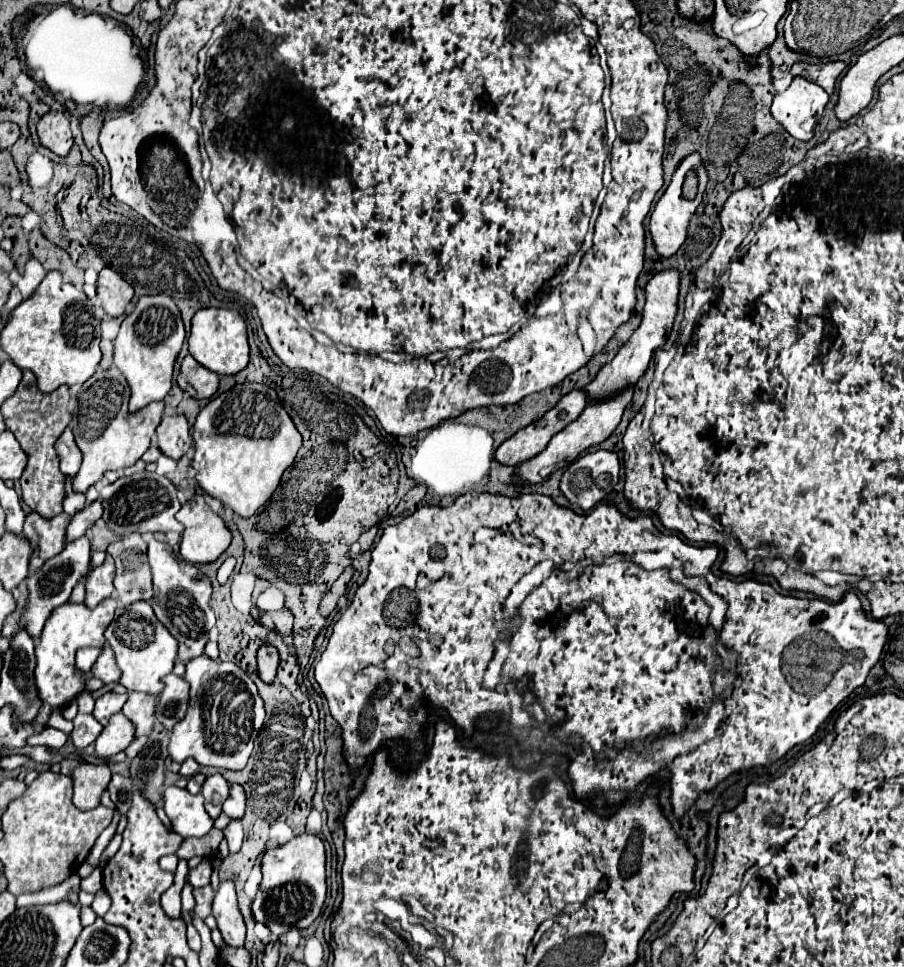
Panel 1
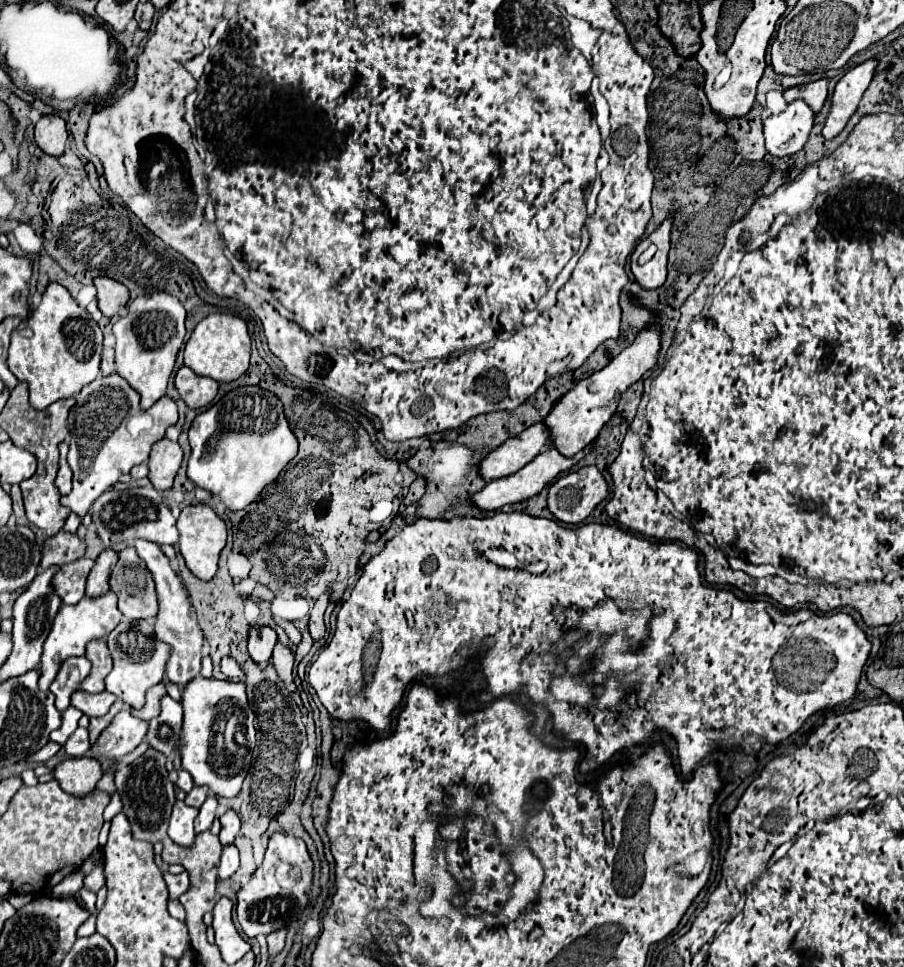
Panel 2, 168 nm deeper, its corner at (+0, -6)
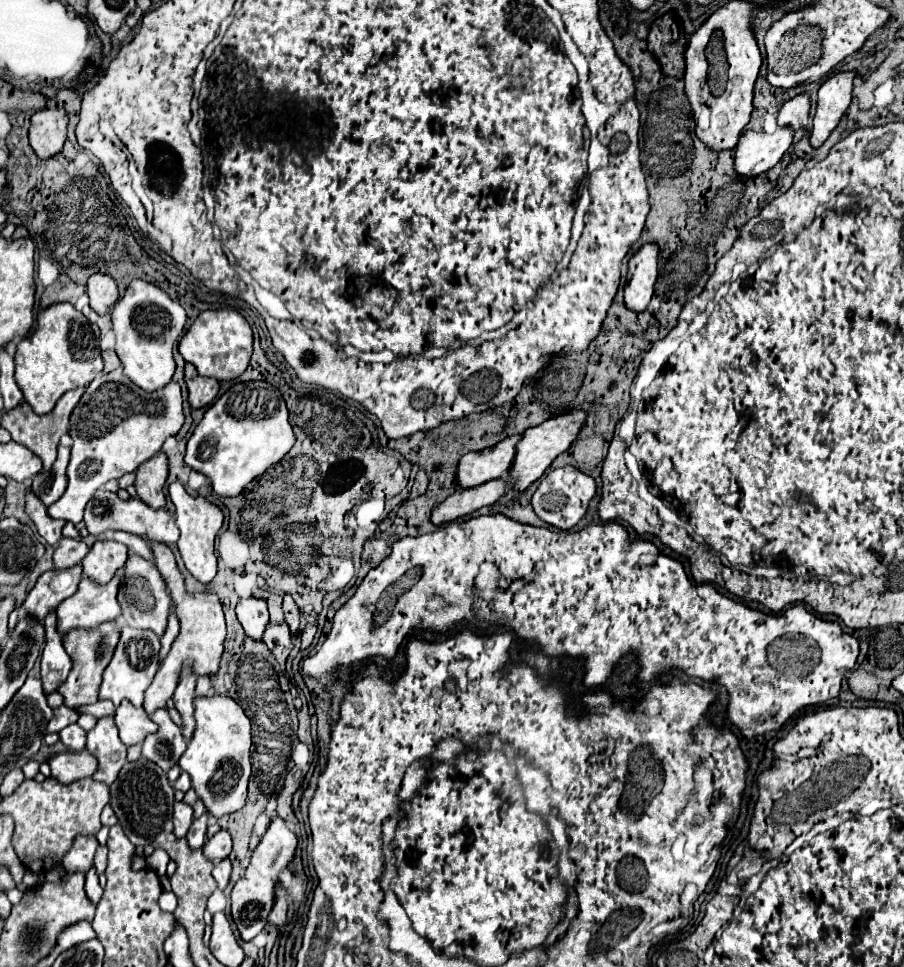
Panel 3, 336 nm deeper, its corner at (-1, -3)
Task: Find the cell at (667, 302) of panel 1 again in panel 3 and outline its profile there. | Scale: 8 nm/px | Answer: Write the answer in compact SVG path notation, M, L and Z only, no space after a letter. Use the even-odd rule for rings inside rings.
M576 408L576 410L570 410L566 414L556 414L556 416L550 416L546 422L542 422L540 426L534 426L534 428L528 428L524 432L524 438L518 442L516 446L516 458L514 458L514 464L510 468L510 482L516 484L518 490L526 490L534 480L538 480L546 468L554 462L556 456L564 454L572 442L578 438L580 430L584 428L586 424L586 412Z

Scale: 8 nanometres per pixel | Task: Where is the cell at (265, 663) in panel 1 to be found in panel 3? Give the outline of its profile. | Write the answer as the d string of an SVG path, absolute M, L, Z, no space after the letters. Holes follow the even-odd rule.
M256 598L240 600L238 606L236 606L236 614L238 614L238 620L240 620L244 632L254 640L262 640L266 626L270 622L266 602L256 600Z

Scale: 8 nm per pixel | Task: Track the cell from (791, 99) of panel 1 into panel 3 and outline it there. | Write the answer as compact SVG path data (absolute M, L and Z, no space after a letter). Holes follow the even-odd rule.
M780 126L774 134L746 130L736 146L736 172L744 178L758 176L780 162L784 152L792 146L794 132Z

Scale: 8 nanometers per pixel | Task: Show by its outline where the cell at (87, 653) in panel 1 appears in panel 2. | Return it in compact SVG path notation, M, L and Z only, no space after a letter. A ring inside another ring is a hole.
M69 657L61 663L55 681L51 683L51 693L55 695L55 707L63 713L69 707L71 693L77 691L79 683L89 675L91 663L85 657Z

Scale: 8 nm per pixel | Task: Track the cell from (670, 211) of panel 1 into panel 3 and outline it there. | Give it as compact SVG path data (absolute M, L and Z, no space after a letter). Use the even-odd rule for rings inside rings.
M656 242L642 244L628 260L628 280L624 286L624 302L630 310L646 310L658 280L660 248Z

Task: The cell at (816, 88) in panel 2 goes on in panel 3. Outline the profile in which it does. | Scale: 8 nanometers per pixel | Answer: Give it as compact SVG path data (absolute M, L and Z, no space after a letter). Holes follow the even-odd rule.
M798 94L784 102L784 106L778 112L778 124L790 124L794 128L794 142L798 142L808 128L810 122L810 96Z

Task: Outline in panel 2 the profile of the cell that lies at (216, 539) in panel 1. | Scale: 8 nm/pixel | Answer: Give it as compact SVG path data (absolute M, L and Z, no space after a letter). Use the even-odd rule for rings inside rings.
M199 503L199 505L189 505L181 511L181 515L177 519L177 529L179 529L181 555L183 555L189 571L203 581L213 579L213 575L217 571L219 553L221 553L221 549L225 547L225 541L227 541L225 521L221 517L217 517L217 513L209 505Z

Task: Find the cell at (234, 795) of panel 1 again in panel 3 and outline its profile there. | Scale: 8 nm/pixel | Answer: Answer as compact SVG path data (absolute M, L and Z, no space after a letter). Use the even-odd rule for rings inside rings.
M220 830L218 834L214 834L212 838L206 840L202 850L204 850L204 856L208 856L214 862L226 858L230 854L230 850L232 850L232 836L230 836L230 832L228 830Z

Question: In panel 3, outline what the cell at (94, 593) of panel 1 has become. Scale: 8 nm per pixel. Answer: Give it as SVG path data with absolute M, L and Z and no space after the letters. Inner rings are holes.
M98 540L86 558L82 560L84 576L94 580L96 584L106 584L112 580L114 572L126 562L126 548L114 540Z

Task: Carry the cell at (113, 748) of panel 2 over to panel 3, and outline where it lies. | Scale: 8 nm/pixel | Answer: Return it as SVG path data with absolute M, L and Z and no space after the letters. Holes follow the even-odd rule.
M128 700L116 708L116 726L120 730L120 740L126 746L134 746L142 742L150 732L156 732L156 724L144 712L144 708L134 708Z

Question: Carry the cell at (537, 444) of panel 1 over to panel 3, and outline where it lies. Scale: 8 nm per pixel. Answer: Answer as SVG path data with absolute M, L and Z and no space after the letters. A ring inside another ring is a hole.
M522 434L510 436L496 446L468 452L458 462L458 482L462 488L480 486L494 478L506 478L512 466L512 458L516 456L516 444L520 442Z

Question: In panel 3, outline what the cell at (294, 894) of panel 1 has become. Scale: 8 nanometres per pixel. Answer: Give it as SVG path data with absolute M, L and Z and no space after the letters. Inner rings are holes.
M276 816L272 820L272 824L268 826L266 834L262 836L258 848L254 850L254 854L250 858L250 866L246 868L244 876L232 888L232 918L236 922L236 928L242 936L242 940L252 940L254 936L258 936L264 930L266 918L272 912L276 882L278 882L280 874L284 870L288 870L288 866L292 864L296 846L298 846L298 838L286 828L284 820Z

